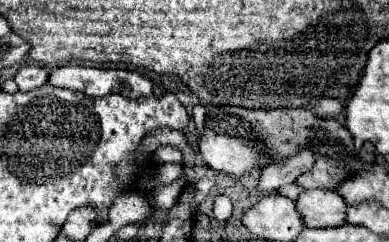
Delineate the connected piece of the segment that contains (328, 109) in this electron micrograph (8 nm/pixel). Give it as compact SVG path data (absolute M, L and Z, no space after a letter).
M320 99L316 105L314 105L314 113L318 117L334 117L334 115L340 115L340 109L342 109L342 101L340 99Z

